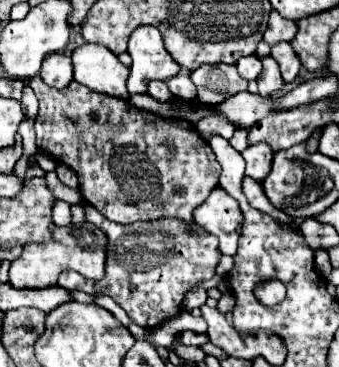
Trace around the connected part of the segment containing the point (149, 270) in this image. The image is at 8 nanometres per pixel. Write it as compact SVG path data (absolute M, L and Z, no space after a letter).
M85 204L83 208L85 222L91 222L97 228L105 230L109 238L105 278L93 282L79 276L77 272L63 272L59 278L59 284L63 288L83 290L87 294L93 294L95 290L97 296L111 296L141 328L155 328L163 324L163 320L169 320L181 312L183 296L193 284L215 276L215 266L221 258L221 252L217 250L217 238L205 234L205 230L201 230L201 226L197 226L195 222L191 222L193 226L189 228L189 232L185 228L185 222L169 218L123 226L107 220L89 204Z

